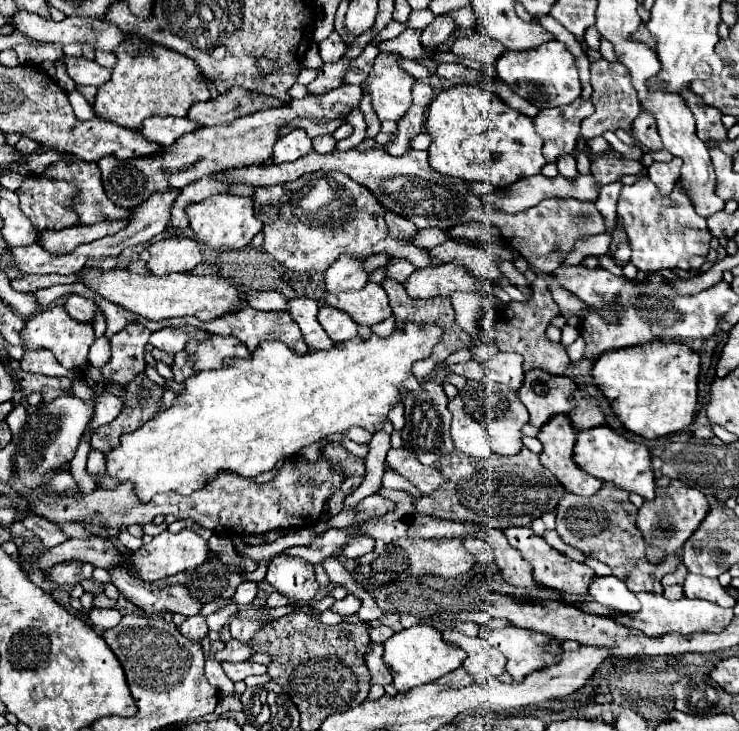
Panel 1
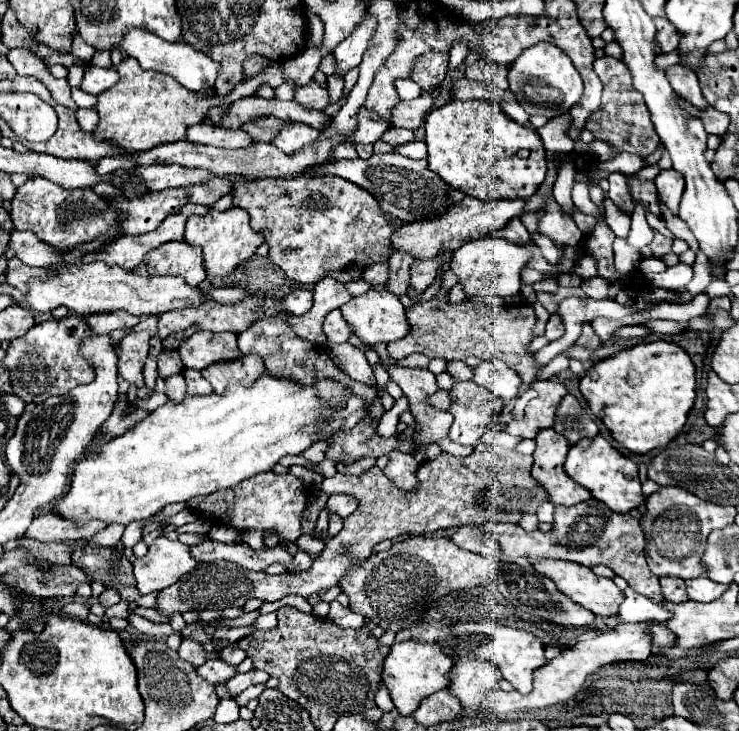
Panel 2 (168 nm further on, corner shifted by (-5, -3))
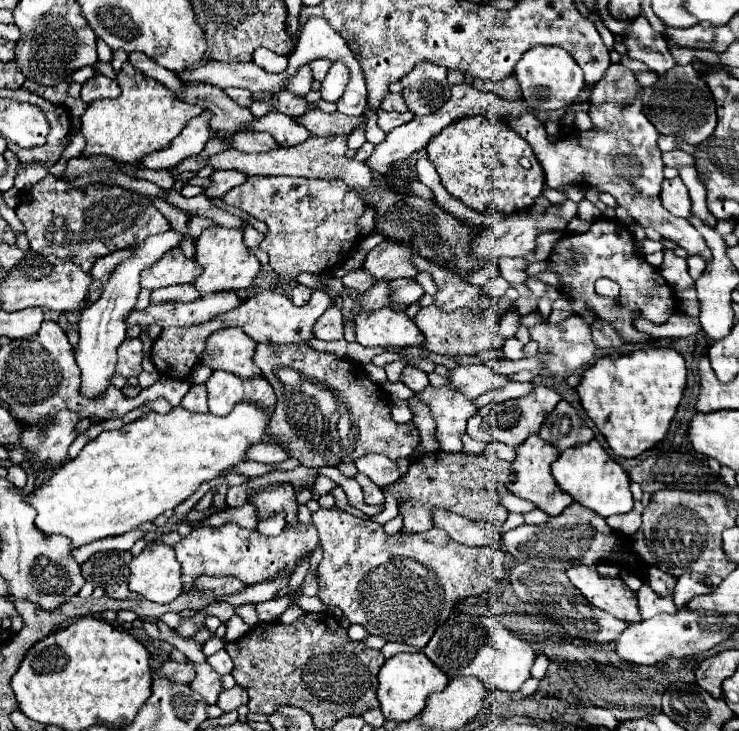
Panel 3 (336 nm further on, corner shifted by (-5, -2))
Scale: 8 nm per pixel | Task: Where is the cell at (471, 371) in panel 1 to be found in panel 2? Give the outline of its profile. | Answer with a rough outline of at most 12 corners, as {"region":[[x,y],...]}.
{"region":[[450,362],[448,374],[454,380],[472,380],[466,362]]}

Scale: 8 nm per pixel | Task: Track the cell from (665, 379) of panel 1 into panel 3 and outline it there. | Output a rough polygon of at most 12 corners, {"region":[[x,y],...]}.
{"region":[[682,353],[600,357],[576,391],[614,455],[664,439]]}

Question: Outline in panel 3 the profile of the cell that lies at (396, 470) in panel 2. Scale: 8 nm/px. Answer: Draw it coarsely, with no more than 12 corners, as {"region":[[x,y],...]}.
{"region":[[370,453],[356,459],[358,471],[378,487],[400,477],[394,461]]}

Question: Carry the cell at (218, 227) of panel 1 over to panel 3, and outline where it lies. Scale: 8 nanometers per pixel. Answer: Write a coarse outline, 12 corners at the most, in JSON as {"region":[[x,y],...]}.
{"region":[[240,229],[202,231],[196,263],[204,293],[248,289],[260,261]]}

